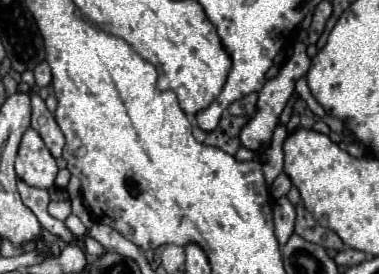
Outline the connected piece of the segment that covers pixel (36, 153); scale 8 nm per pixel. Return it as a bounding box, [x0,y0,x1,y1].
[16,127,56,189]

